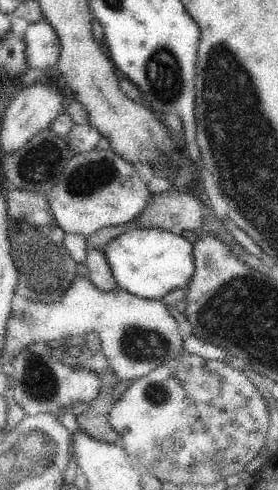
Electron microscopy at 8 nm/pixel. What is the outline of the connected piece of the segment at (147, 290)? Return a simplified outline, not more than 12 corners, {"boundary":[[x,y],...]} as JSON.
{"boundary":[[132,229],[103,251],[119,289],[187,291],[193,239]]}

